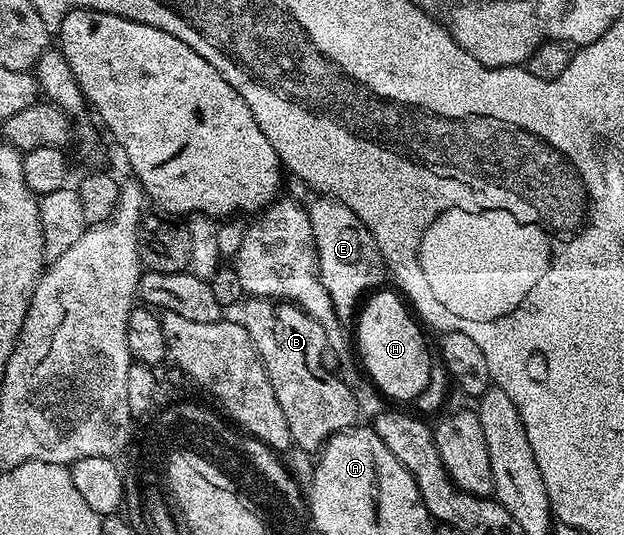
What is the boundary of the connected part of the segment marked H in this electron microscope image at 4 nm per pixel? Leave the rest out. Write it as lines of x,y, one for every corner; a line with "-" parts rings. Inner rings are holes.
374,290
364,300
356,316
357,347
361,350
366,373
387,398
416,401
431,377
434,360
429,359
429,347
425,344
424,333
421,332
422,324
415,318
406,300
396,290
385,290

